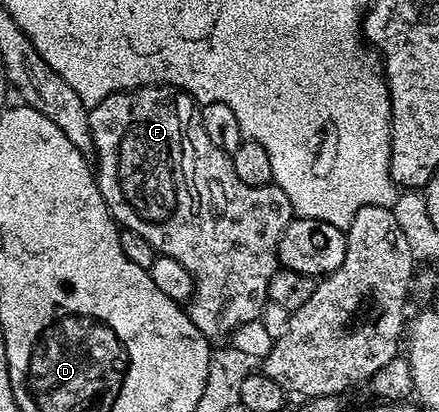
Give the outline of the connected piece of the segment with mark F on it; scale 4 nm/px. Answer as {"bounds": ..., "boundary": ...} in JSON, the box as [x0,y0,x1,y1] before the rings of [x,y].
{"bounds":[88,86,294,340],"boundary":[[[140,86],[137,90],[120,90],[116,94],[106,96],[97,106],[88,111],[88,123],[92,133],[92,150],[100,161],[100,170],[96,174],[96,183],[102,192],[102,200],[106,208],[112,213],[113,218],[125,231],[133,230],[144,242],[149,242],[156,249],[157,255],[173,258],[182,264],[192,274],[192,296],[186,303],[188,318],[210,340],[216,338],[227,339],[232,331],[237,330],[242,324],[255,322],[261,317],[260,309],[268,302],[268,289],[270,288],[270,276],[278,268],[278,244],[285,228],[292,223],[294,211],[286,192],[275,184],[267,186],[251,186],[242,184],[238,180],[238,172],[234,172],[234,164],[229,155],[222,153],[214,144],[210,144],[210,136],[200,127],[198,103],[193,95],[184,90],[177,90],[175,86]]]}

